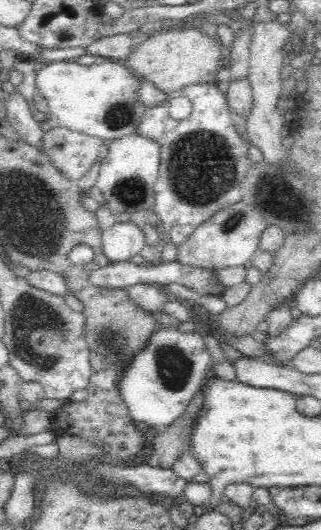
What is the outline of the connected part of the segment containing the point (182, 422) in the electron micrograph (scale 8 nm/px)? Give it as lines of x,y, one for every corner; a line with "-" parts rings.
210,363
207,367
200,387
196,390
188,409
170,427
160,430
158,435
154,437
150,447
152,459
146,461
146,464
170,468
180,455
192,449
192,437
194,437
198,419
206,407
206,399
208,399
206,391
210,389
212,381
219,379
214,367
216,367
216,363
214,365

